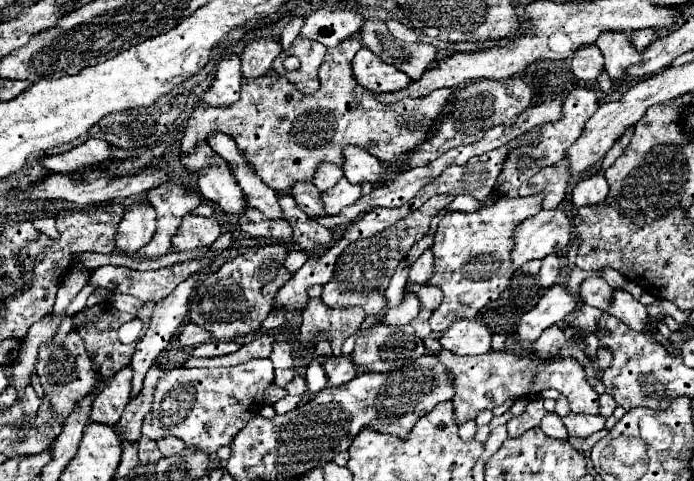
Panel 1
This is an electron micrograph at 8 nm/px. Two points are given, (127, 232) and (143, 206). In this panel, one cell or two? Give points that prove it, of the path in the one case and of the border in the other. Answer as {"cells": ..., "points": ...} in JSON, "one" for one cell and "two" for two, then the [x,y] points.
{"cells":"one","points":[[136,219]]}

